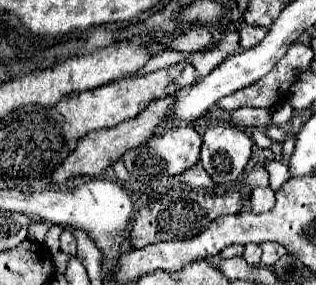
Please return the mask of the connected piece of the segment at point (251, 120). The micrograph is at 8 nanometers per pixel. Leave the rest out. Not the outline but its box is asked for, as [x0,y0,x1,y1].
[194,106,272,128]

